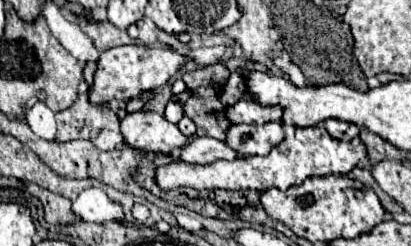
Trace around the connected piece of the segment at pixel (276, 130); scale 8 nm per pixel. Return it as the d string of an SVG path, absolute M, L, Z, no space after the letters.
M268 122L262 126L252 126L252 124L232 124L226 130L226 140L234 152L240 152L242 156L252 156L260 154L266 156L276 144L284 140L284 130L282 124Z

